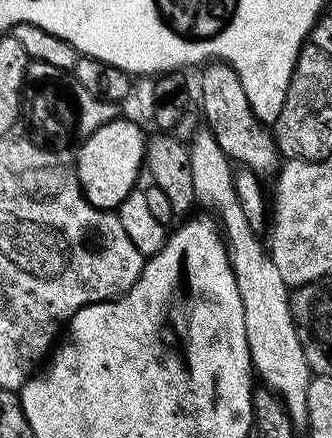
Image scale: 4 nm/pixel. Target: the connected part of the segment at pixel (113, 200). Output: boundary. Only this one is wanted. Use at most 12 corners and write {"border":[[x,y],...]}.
{"border":[[119,117],[81,140],[86,200],[114,211],[139,186],[147,132]]}

